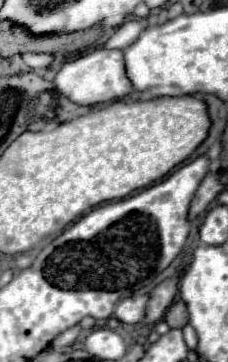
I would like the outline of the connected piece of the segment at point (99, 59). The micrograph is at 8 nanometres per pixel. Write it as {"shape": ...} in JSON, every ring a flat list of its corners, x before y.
{"shape":[[104,48,88,52,72,62,66,62,62,66,62,70,56,74,54,82,56,82,58,92,62,92,66,98,70,98,72,102,82,104,82,106,118,100,134,90,132,82,126,76,122,50,104,50]]}

